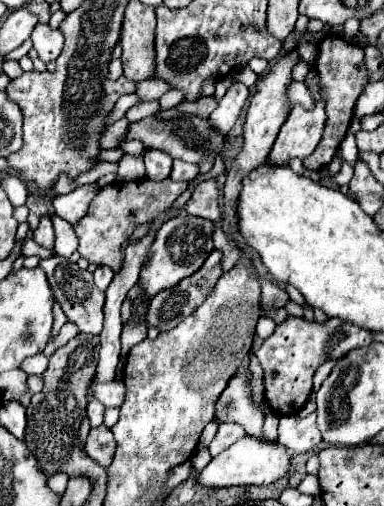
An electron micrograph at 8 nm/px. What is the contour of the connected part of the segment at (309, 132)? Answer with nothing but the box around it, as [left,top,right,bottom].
[268,66,326,164]

